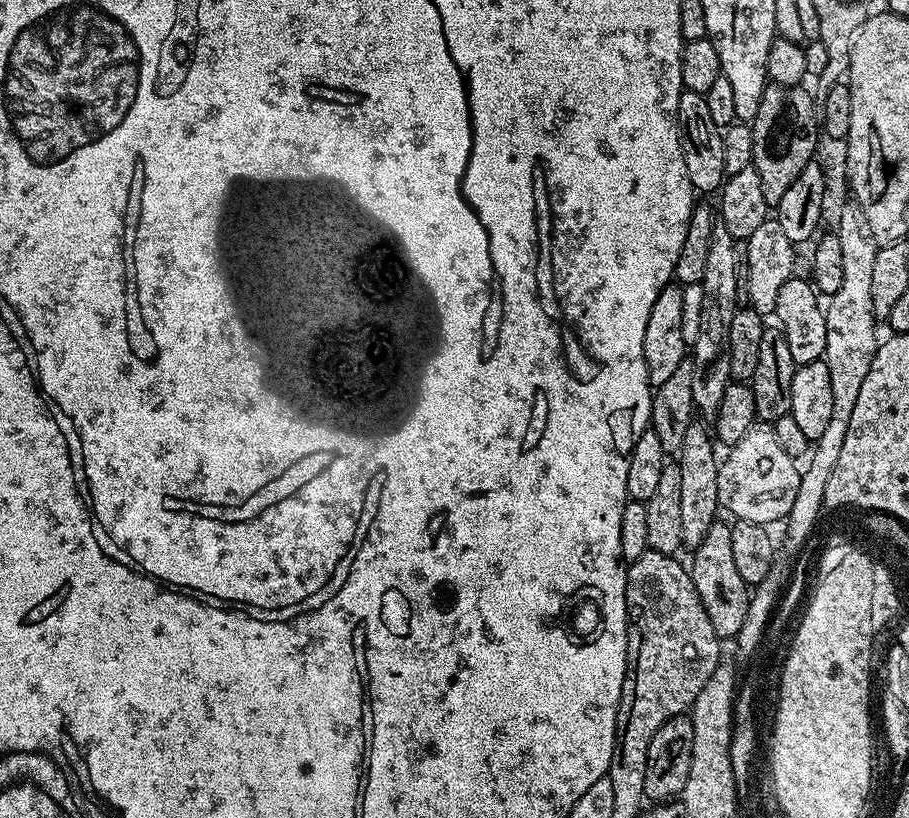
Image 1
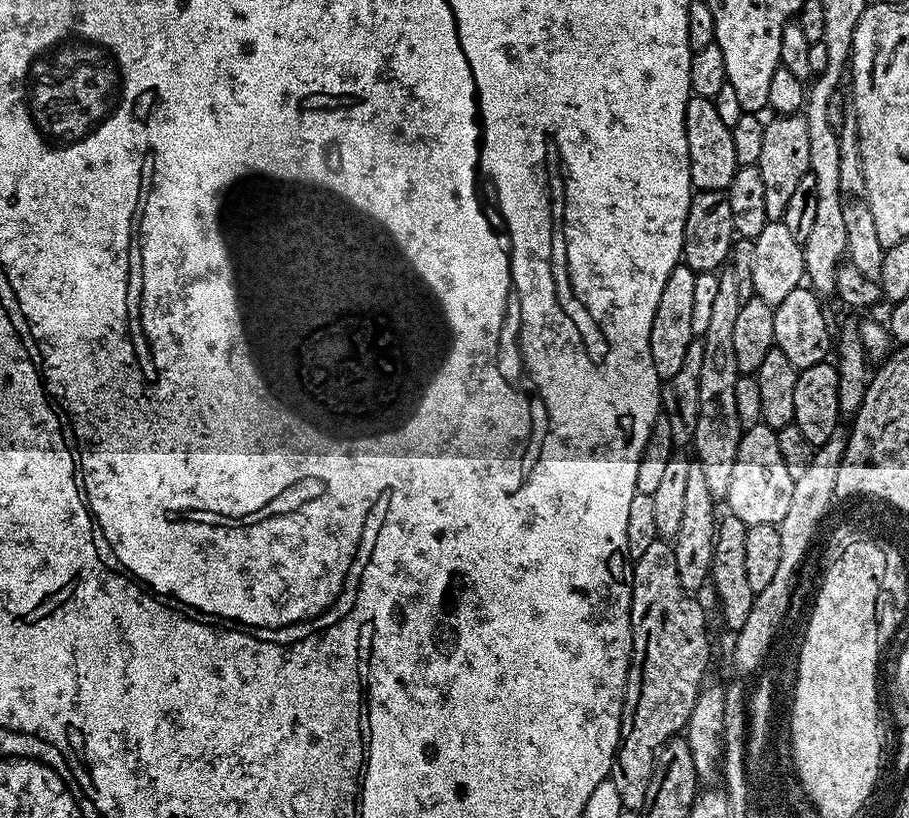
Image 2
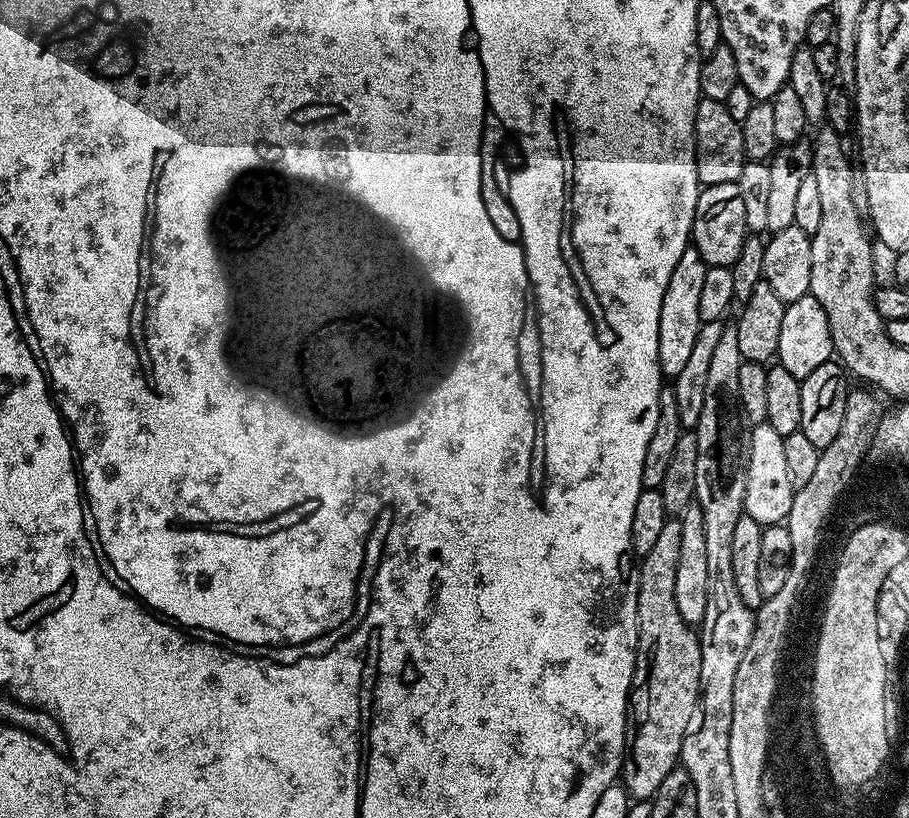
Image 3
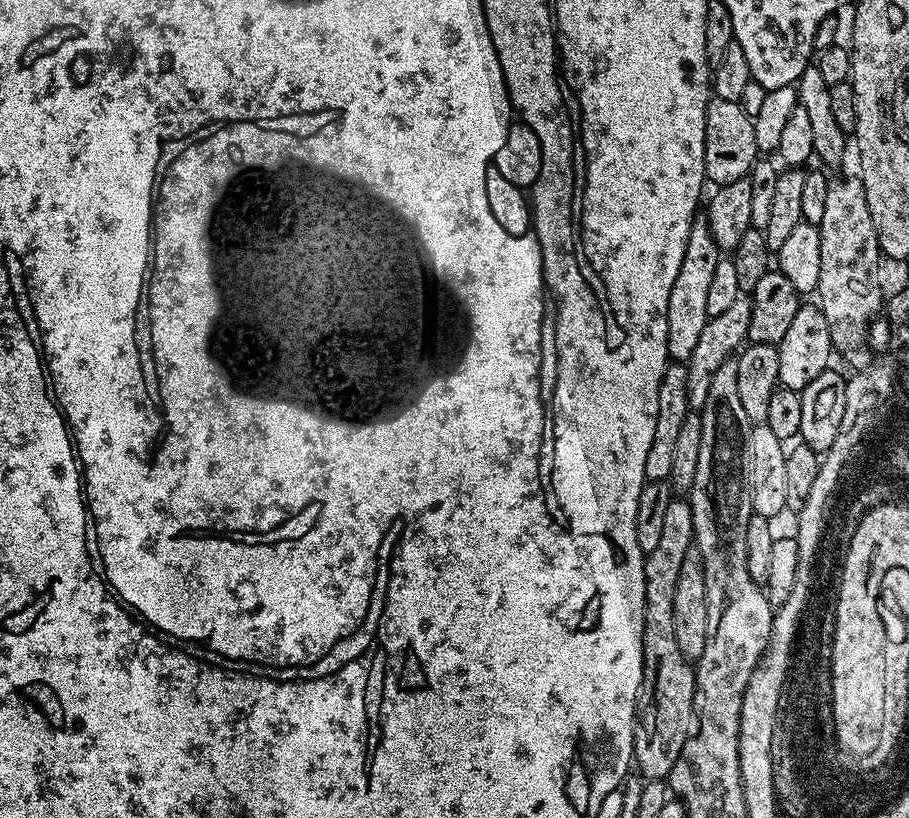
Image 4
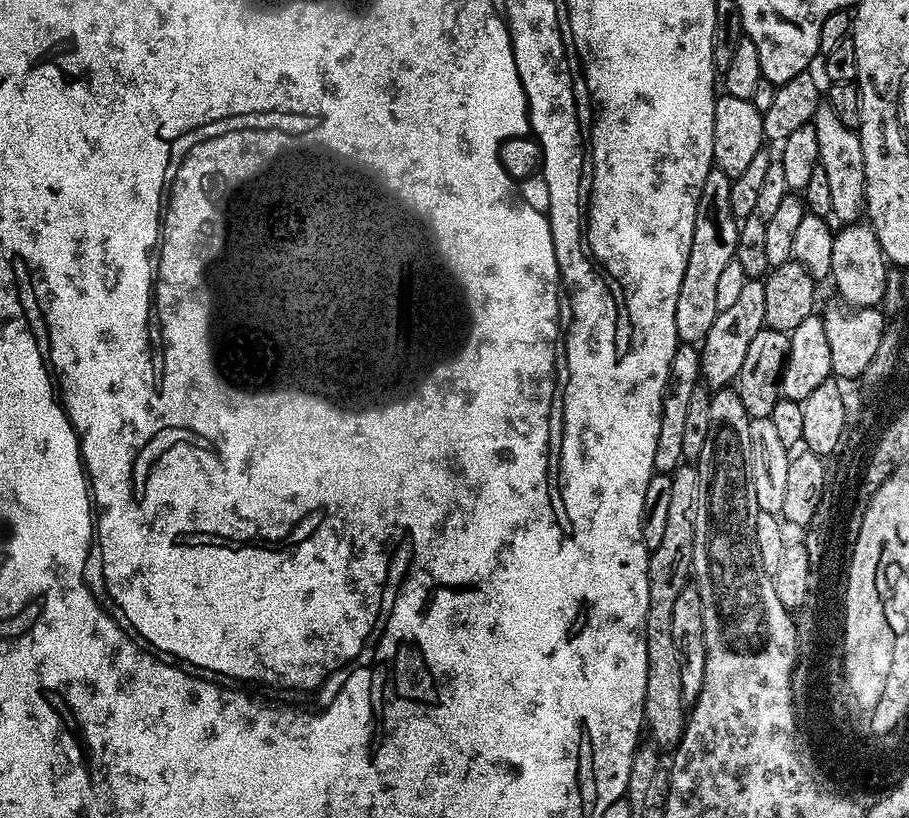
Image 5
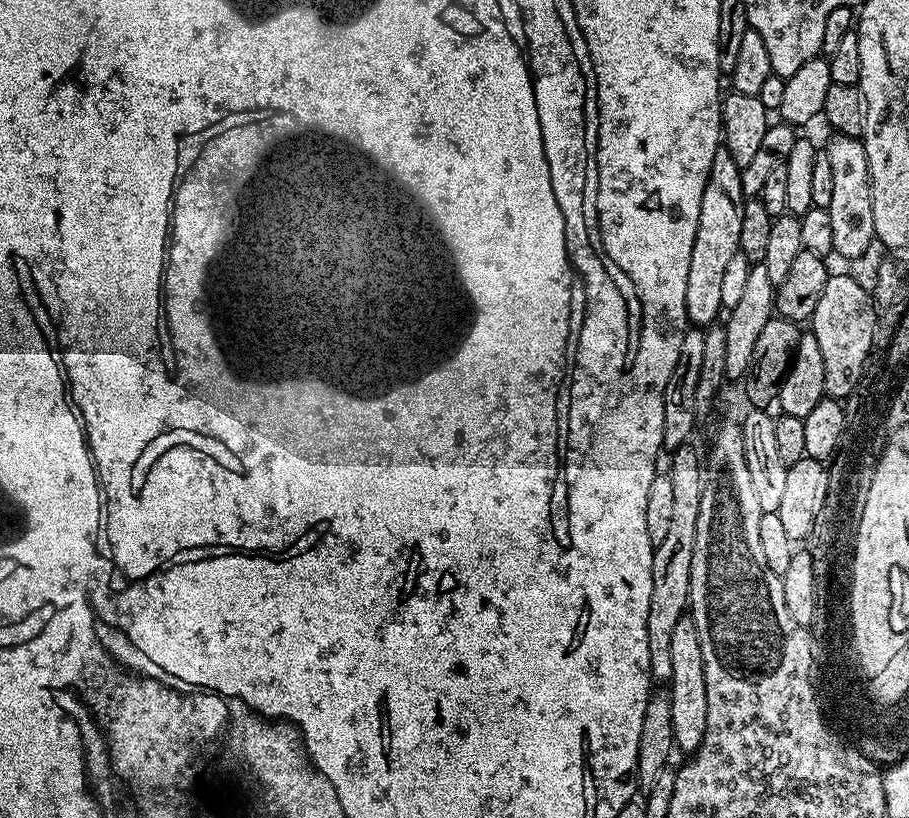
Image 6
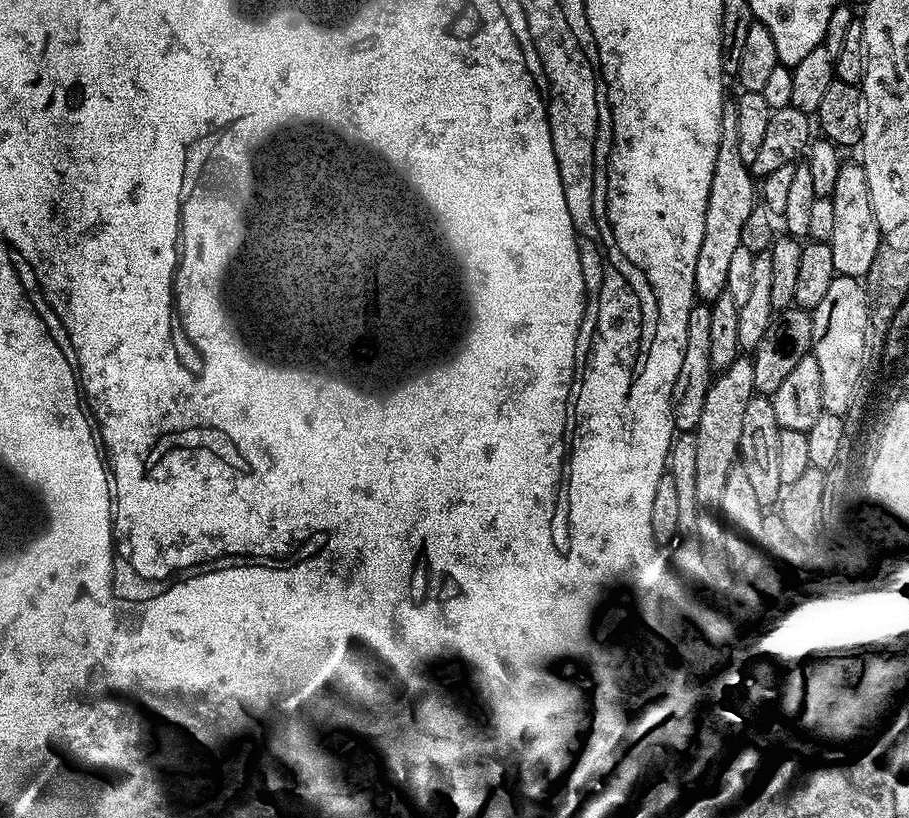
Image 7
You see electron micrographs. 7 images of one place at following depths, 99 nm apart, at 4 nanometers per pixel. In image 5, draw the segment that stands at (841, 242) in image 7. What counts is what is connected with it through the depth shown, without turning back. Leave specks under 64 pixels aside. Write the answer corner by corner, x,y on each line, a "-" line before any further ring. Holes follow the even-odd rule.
822,102
816,108
812,116
811,124
818,134
818,158
819,167
826,170
826,178
830,185
830,206
832,216
840,219
841,225
857,223
865,215
864,183
866,182
866,170
862,158
862,142
859,131
855,128
842,126
838,114
826,102

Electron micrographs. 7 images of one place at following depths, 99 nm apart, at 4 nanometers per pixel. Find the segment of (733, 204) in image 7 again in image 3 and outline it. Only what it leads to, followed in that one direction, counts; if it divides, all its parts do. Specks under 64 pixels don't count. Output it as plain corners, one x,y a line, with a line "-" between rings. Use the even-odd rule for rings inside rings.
690,246
682,258
678,258
678,266
674,266
674,274
670,274
670,286
666,286
666,294
662,294
662,310
658,314
658,362
665,377
675,378
686,367
694,342
698,339
702,323
698,318
698,301
707,269
702,254

